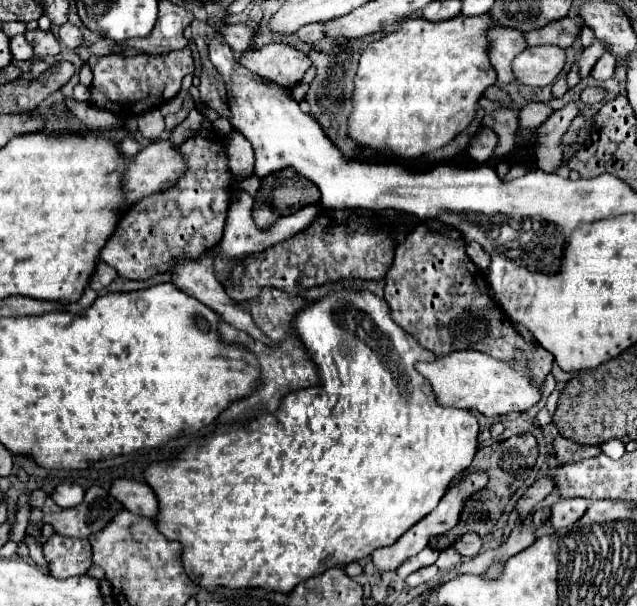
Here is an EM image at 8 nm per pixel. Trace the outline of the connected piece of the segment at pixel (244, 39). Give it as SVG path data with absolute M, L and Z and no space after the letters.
M222 25L220 33L222 33L222 39L228 43L228 47L240 53L240 51L246 51L248 45L254 41L252 29L254 27L248 27L248 25Z

